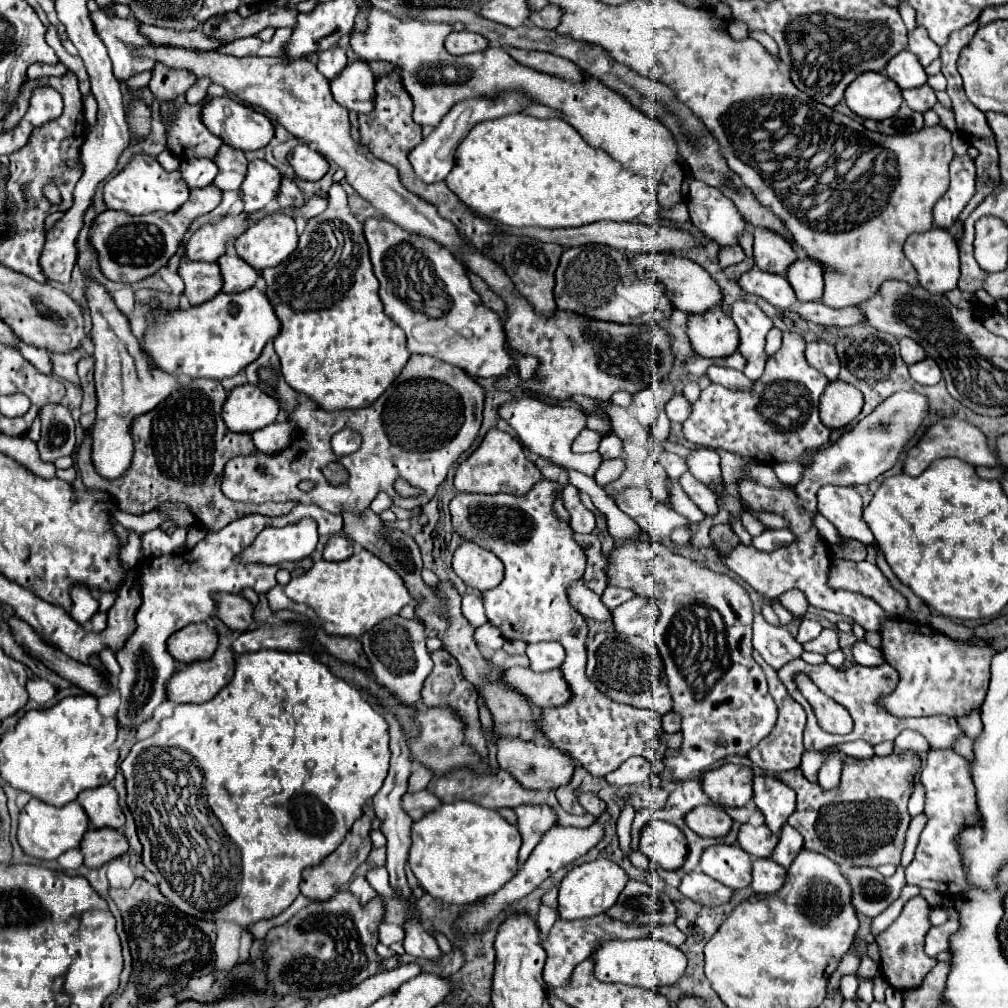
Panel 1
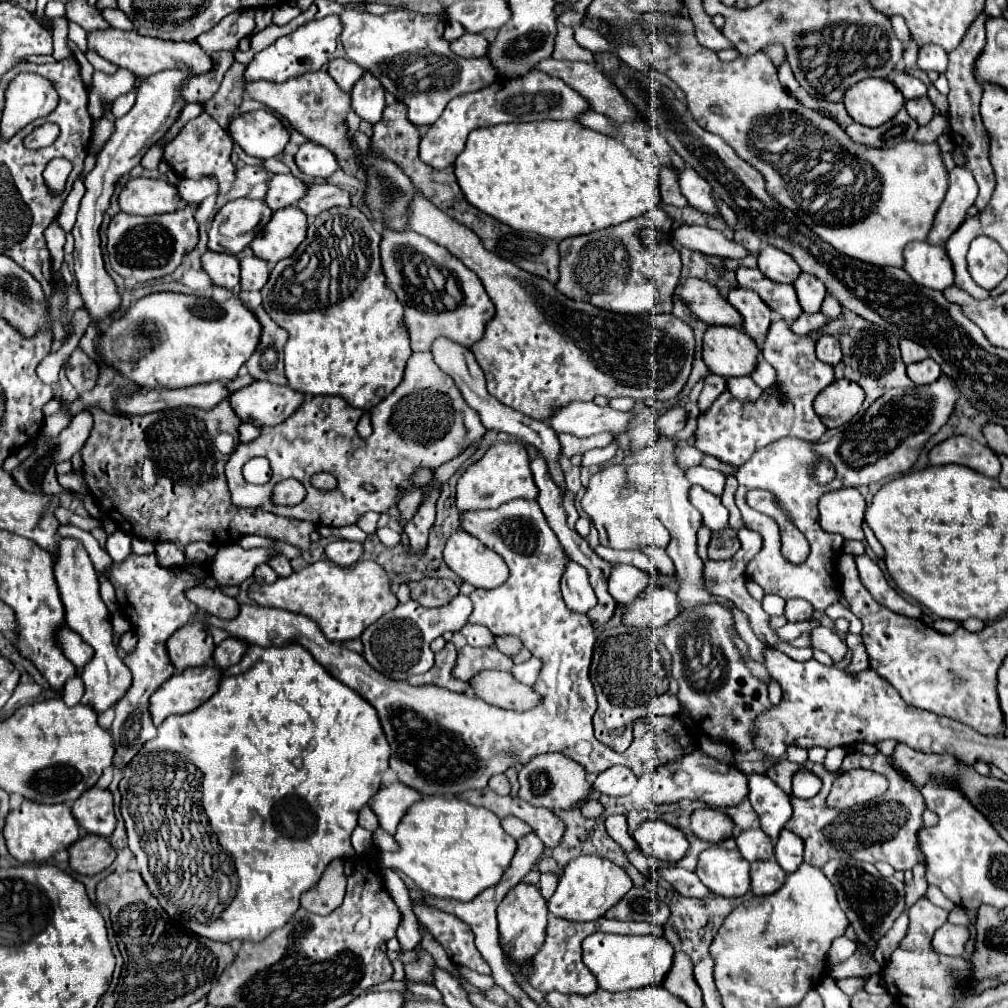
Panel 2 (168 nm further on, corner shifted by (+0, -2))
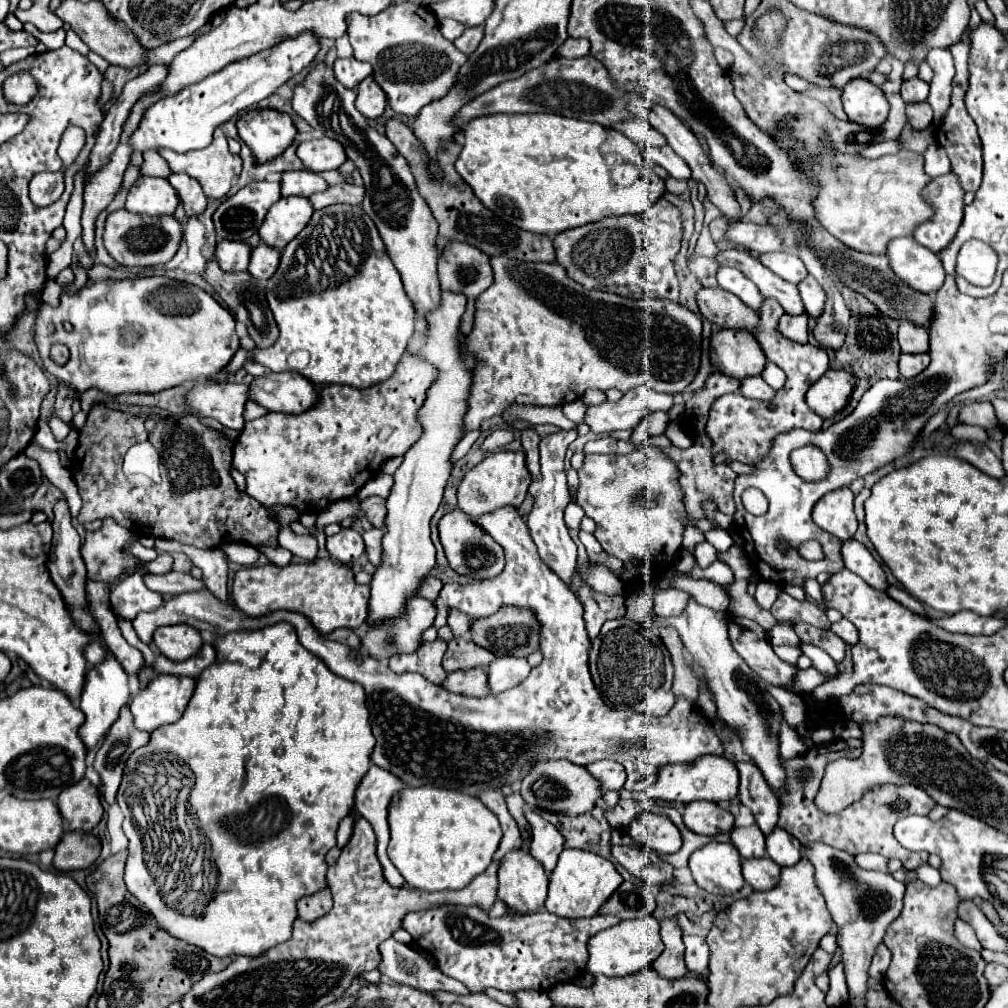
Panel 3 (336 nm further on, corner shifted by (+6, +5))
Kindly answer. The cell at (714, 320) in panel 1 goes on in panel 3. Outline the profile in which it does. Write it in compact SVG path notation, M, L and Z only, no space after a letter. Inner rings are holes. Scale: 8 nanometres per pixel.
M722 329L712 335L710 341L712 365L730 377L746 379L760 375L766 367L766 355L760 343L742 329Z

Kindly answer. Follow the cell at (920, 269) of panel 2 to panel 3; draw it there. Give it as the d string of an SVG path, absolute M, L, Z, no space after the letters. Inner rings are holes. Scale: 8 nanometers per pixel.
M914 237L892 239L886 247L890 269L910 289L922 293L936 293L944 283L944 267L930 249L914 243Z

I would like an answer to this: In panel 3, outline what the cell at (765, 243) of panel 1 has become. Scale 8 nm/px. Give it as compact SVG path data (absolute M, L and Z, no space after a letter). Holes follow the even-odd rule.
M788 251L764 253L764 255L760 255L760 261L764 267L768 267L776 275L780 275L784 281L794 283L794 285L798 285L808 275L802 259L798 259L796 253L788 253Z

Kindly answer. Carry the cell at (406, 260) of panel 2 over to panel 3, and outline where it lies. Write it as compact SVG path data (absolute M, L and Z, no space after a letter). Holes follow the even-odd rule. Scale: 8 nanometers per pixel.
M446 243L446 249L442 251L442 257L438 259L438 281L442 289L448 291L458 291L464 293L468 297L468 309L462 317L462 331L464 335L468 335L468 331L472 329L474 323L474 303L478 299L478 295L490 287L490 283L494 281L494 271L490 267L490 257L484 251L478 251L478 247L468 245L468 243Z

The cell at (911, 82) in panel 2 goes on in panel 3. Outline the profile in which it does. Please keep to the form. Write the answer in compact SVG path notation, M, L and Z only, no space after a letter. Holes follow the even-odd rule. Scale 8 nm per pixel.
M914 77L902 83L902 99L906 103L922 103L928 97L928 83Z

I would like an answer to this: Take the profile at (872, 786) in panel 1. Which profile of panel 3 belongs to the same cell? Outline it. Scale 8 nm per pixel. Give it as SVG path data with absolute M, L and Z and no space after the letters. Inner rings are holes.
M836 739L832 743L826 745L814 745L812 749L808 749L804 755L784 761L786 771L788 771L788 789L782 793L782 809L780 809L780 821L778 825L786 831L790 831L790 835L798 837L798 841L802 845L810 845L812 841L822 841L834 849L846 851L850 855L858 855L858 853L880 853L888 859L896 857L904 863L904 867L908 871L916 869L918 865L928 861L928 853L922 851L908 851L904 849L892 833L892 827L898 819L908 817L912 813L916 815L928 815L930 809L936 805L934 799L930 799L930 795L926 795L926 791L914 787L914 785L894 785L894 789L874 789L874 791L866 791L866 795L862 795L860 801L854 801L850 807L846 807L844 811L836 813L836 815L828 815L824 811L820 811L814 805L814 797L818 793L820 781L824 777L824 769L830 761L836 759L854 759L860 757L860 749L852 749L848 747L844 741Z

